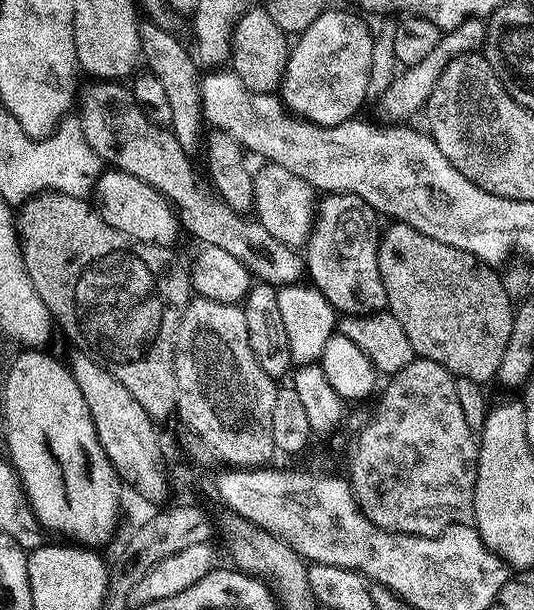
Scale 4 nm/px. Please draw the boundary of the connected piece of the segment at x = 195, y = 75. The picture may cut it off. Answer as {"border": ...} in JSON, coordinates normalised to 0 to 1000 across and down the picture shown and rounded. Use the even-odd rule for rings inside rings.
{"border":[[[281,36],[264,39],[260,49],[264,64],[264,90],[268,105],[277,116],[285,118],[290,128],[298,128],[298,136],[305,139],[305,149],[313,152],[313,167],[320,172],[320,215],[324,225],[343,239],[343,246],[356,252],[380,230],[380,192],[376,187],[376,125],[371,100],[363,87],[354,85],[337,72],[333,61],[313,49],[301,49],[298,43]]]}

